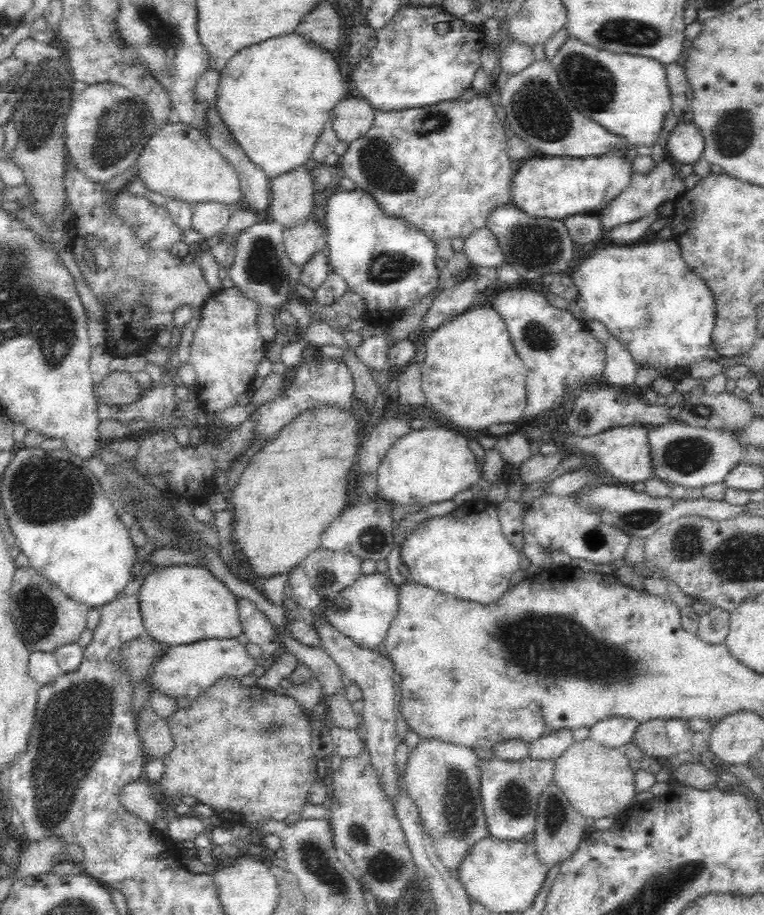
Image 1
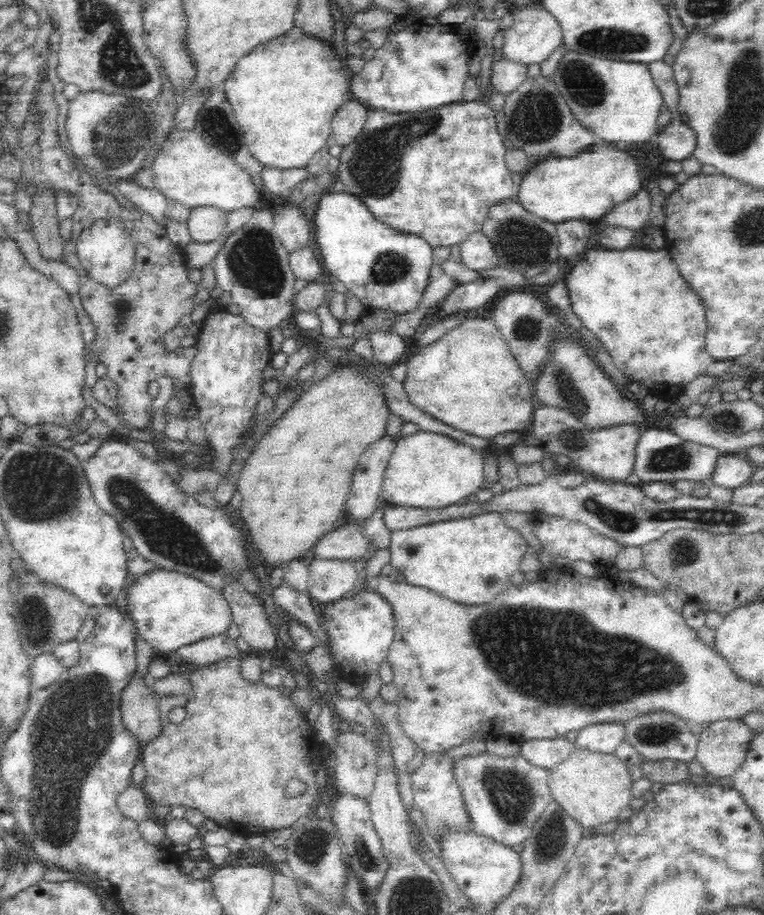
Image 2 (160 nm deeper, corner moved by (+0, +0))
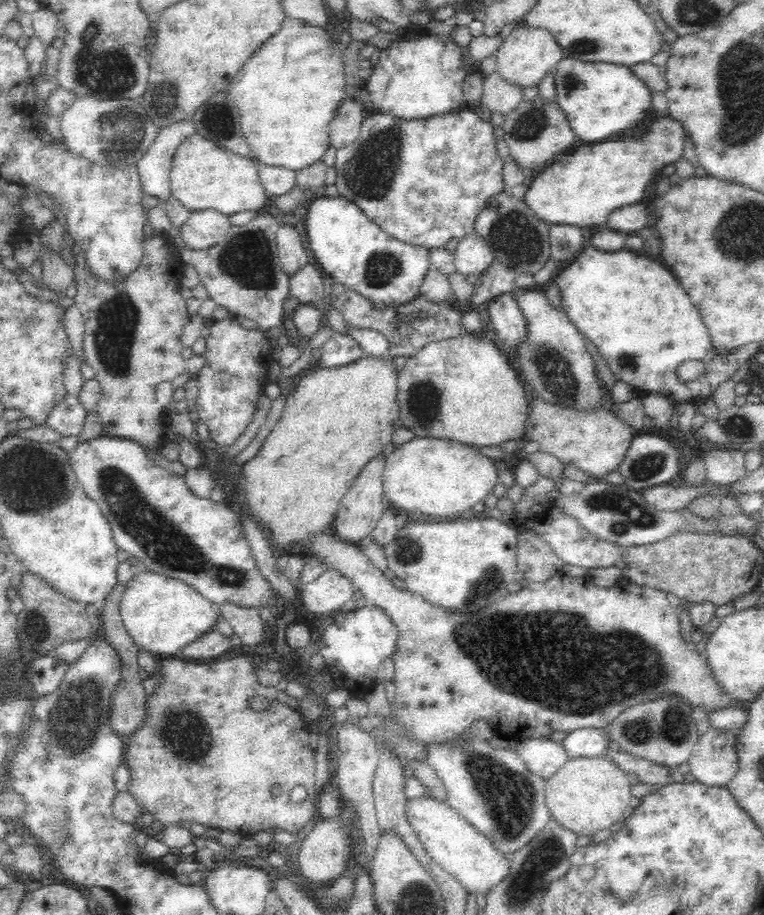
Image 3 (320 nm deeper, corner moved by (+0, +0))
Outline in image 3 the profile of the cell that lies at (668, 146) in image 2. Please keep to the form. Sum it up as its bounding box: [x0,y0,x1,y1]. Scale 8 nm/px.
[524,116,688,226]

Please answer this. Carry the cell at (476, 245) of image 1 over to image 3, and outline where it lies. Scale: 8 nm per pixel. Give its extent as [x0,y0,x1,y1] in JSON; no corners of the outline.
[453,231,494,276]

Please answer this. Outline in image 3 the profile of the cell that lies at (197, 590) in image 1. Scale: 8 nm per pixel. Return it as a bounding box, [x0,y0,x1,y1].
[119,570,221,658]

